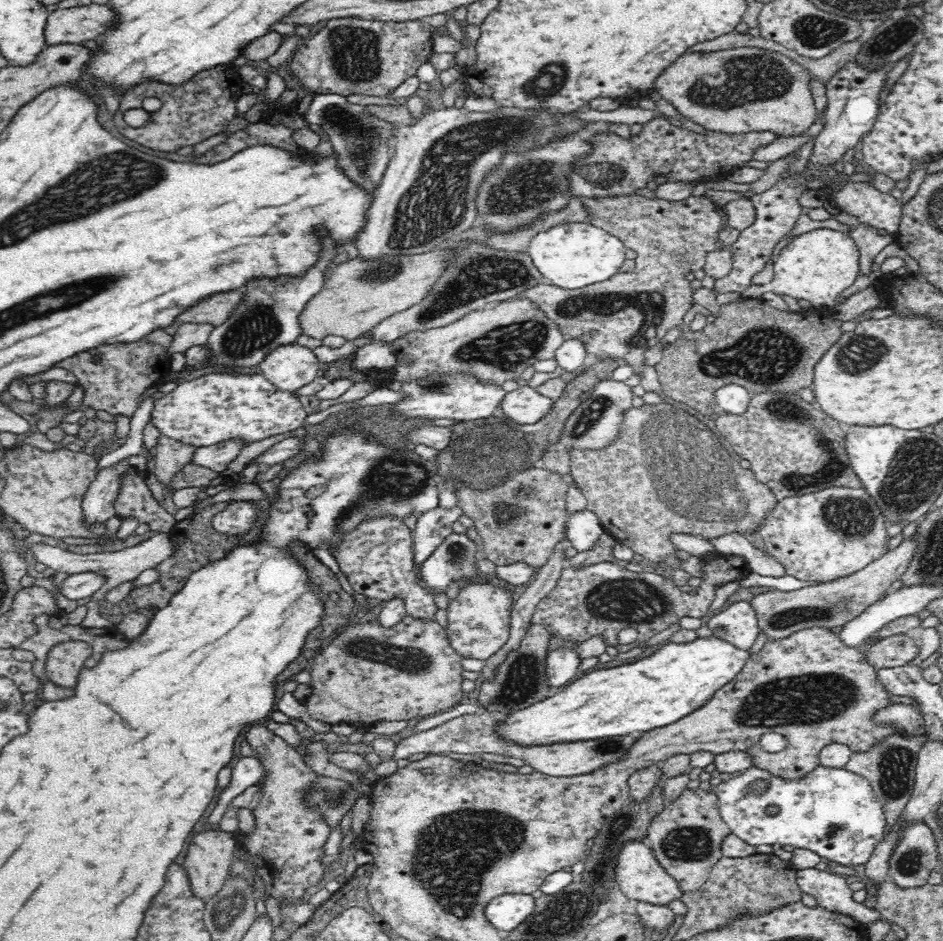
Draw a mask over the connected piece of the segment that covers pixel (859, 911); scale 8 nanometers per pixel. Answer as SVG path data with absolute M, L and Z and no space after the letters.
M815 868L797 870L797 885L802 892L812 895L818 905L830 911L851 916L860 923L886 920L875 908L866 907L852 899L853 892L849 888L849 879L842 874L820 871Z

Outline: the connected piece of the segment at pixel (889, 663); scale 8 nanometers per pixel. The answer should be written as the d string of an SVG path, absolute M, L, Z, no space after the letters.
M893 635L869 647L867 661L877 668L894 668L908 665L919 654L916 642L906 635Z

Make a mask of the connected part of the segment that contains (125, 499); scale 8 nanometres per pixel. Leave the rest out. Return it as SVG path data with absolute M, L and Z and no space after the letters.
M128 470L126 474L120 476L122 488L118 492L118 498L114 502L114 510L120 518L132 517L138 520L138 524L148 524L153 533L169 533L170 529L175 525L174 515L168 513L161 503L158 503L152 492L148 489L144 475L136 470Z

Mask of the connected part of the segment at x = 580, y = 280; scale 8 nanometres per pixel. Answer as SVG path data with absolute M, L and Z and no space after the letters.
M564 222L538 232L530 240L527 253L543 276L543 283L568 290L604 282L619 275L627 248L616 236L602 228L583 222Z

